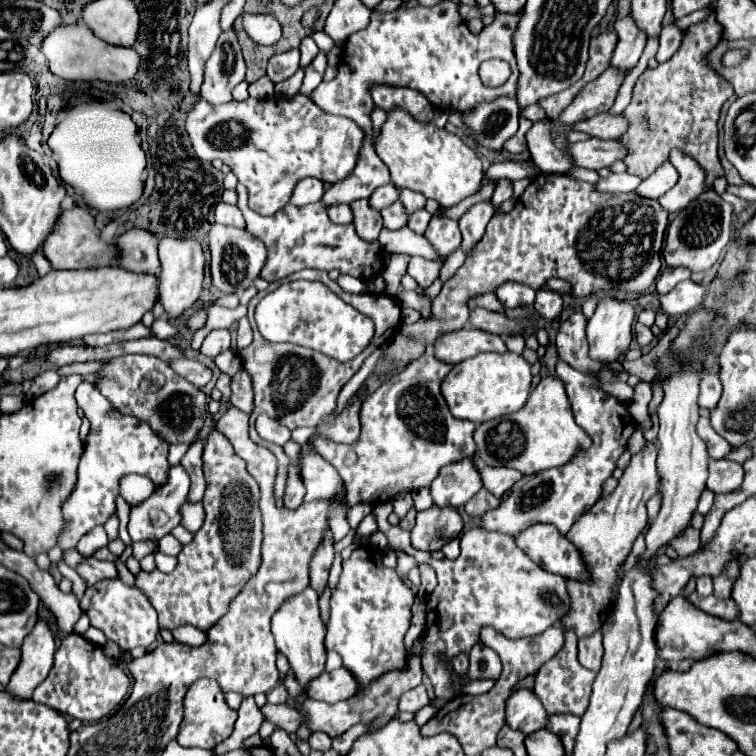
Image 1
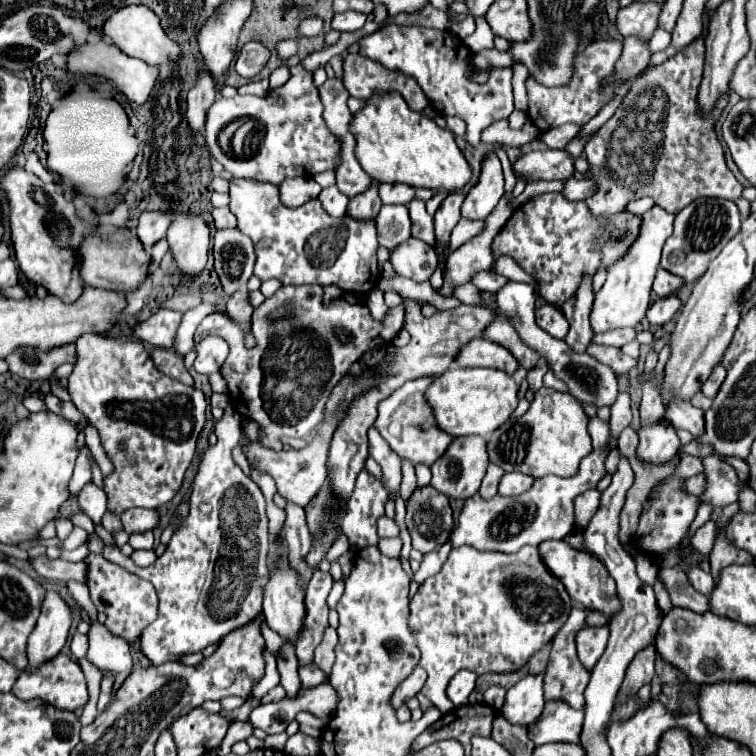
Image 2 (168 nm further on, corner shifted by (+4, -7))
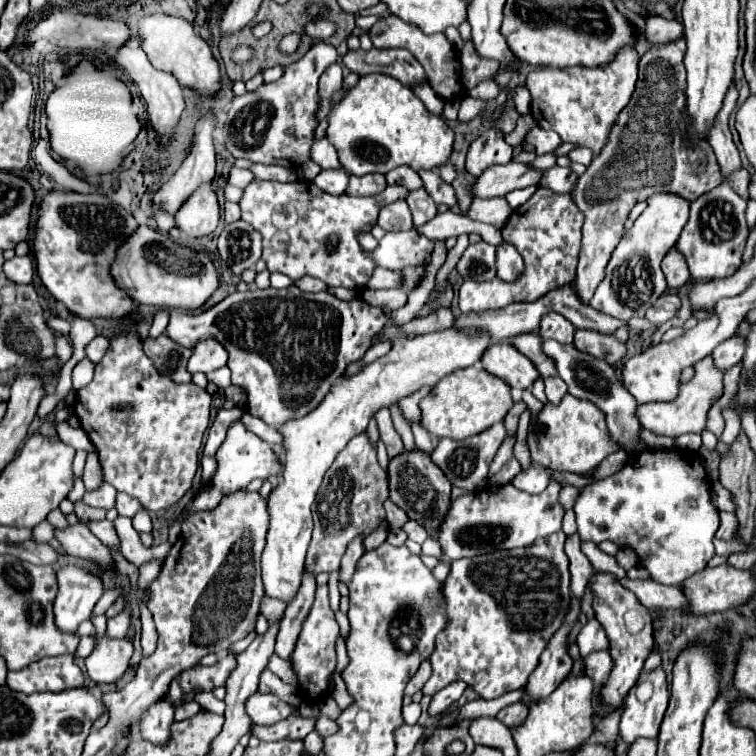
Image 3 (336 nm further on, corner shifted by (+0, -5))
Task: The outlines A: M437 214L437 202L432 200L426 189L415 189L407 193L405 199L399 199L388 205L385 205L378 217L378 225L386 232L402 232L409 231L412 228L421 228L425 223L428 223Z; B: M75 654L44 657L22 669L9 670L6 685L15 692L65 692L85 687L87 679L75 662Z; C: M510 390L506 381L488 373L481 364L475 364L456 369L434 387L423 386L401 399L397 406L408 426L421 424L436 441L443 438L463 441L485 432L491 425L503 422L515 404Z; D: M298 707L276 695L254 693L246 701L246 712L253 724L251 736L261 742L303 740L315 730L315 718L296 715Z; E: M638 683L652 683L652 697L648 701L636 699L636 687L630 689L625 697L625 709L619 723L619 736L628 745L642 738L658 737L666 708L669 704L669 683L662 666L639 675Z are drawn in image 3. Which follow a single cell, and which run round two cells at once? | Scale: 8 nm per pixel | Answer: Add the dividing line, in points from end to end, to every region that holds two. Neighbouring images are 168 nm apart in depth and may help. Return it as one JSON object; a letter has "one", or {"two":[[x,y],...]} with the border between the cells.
{"A":{"two":[[405,199],[410,213],[415,227]]},"B":"one","C":{"two":[[431,387],[418,403],[421,411],[421,423]]},"D":{"two":[[295,715],[290,715],[270,725],[253,724]]},"E":"one"}

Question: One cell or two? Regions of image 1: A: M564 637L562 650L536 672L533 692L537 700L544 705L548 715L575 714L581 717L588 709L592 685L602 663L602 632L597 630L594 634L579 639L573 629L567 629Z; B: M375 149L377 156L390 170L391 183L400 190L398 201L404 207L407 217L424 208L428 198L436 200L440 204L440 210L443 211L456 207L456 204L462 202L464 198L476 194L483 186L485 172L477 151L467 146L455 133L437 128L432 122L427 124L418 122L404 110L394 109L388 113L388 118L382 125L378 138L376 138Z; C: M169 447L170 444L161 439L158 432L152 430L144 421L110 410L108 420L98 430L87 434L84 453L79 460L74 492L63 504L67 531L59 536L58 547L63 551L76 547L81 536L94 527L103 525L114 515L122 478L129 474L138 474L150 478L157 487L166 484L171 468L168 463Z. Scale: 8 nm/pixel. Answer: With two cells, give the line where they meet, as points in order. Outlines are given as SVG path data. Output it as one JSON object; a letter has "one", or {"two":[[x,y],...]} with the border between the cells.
{"A":{"two":[[579,639],[576,642],[576,659],[584,667],[596,673]]},"B":{"two":[[400,190],[406,188],[418,191],[427,198]]},"C":"one"}

